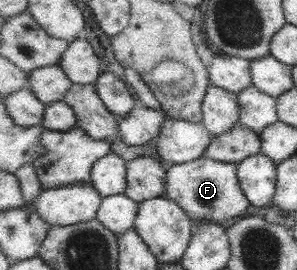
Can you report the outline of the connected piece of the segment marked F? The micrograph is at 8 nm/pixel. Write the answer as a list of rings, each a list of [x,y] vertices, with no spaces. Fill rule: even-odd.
[[[201,157],[190,163],[167,165],[166,197],[186,210],[193,222],[224,224],[227,220],[242,218],[250,201],[245,197],[238,180],[238,163],[227,163]]]

